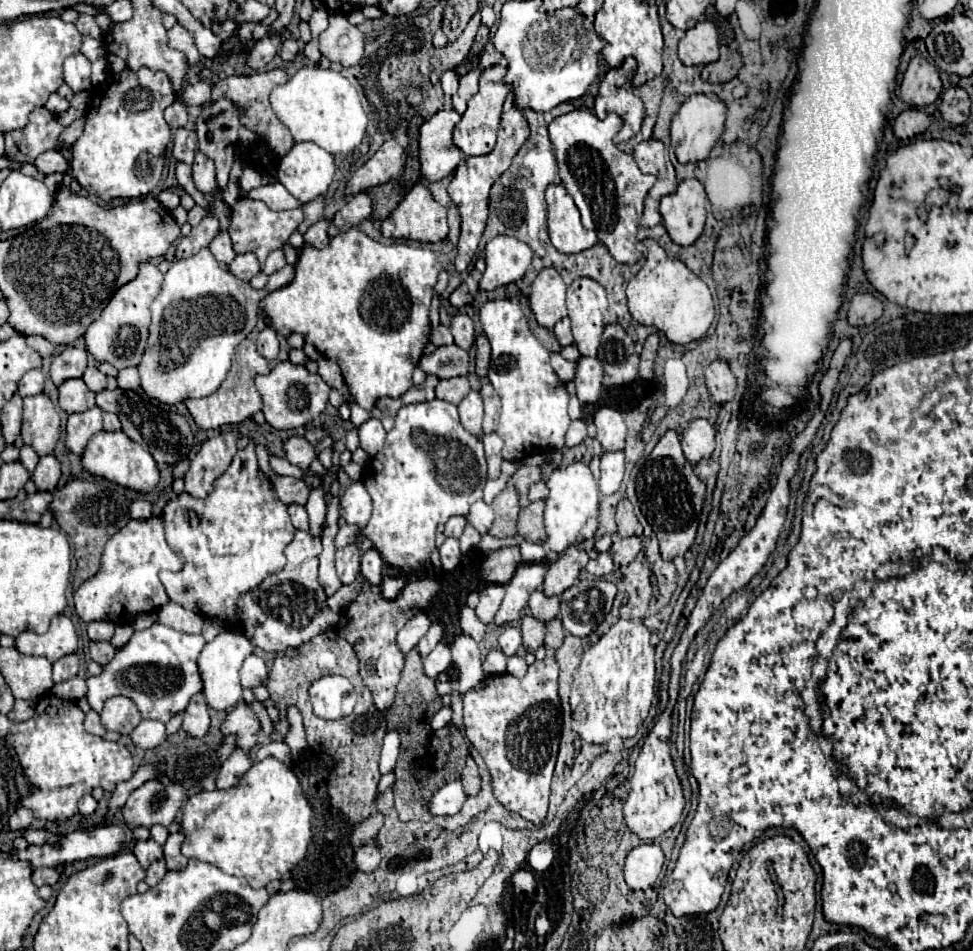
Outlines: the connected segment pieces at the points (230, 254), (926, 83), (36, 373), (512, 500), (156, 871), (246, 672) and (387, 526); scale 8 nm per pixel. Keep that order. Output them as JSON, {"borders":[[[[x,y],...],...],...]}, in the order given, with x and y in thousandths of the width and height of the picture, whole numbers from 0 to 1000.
{"borders":[[[[225,244],[225,246],[217,252],[215,263],[217,263],[219,269],[221,269],[225,275],[229,275],[229,278],[235,278],[235,275],[242,271],[242,263],[239,263],[239,259],[237,259],[237,250],[235,250],[233,244]]],[[[940,59],[926,86],[926,105],[934,111],[953,111],[961,107],[969,95],[963,72],[949,59]]],[[[30,389],[22,400],[20,400],[20,408],[17,408],[17,414],[22,419],[26,416],[36,416],[36,414],[42,414],[44,412],[44,391],[42,389]]],[[[521,511],[515,519],[509,522],[505,528],[505,534],[509,538],[509,549],[503,555],[503,562],[509,566],[521,566],[521,564],[531,564],[531,543],[533,543],[533,524],[529,519],[527,511]]],[[[159,904],[159,906],[151,913],[151,923],[149,923],[149,927],[151,927],[153,932],[161,932],[161,930],[165,927],[165,923],[170,921],[170,917],[172,917],[170,904]]],[[[258,688],[248,702],[248,721],[250,723],[262,723],[274,717],[274,700],[270,696],[270,692],[266,692],[264,688]]],[[[443,421],[414,427],[406,440],[404,452],[398,456],[394,473],[381,484],[381,492],[375,501],[375,511],[383,528],[381,545],[375,555],[353,551],[344,564],[344,574],[355,576],[369,564],[376,565],[383,570],[387,578],[392,578],[392,587],[400,595],[410,597],[410,610],[418,612],[418,606],[431,601],[441,591],[441,583],[448,577],[449,553],[457,551],[468,540],[480,543],[484,530],[496,524],[498,505],[501,488],[496,479],[494,461],[476,452],[468,425]]]]}

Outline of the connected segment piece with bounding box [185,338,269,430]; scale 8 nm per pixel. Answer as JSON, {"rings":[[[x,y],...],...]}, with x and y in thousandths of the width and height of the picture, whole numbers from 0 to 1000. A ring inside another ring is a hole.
{"rings":[[[252,355],[239,370],[239,381],[237,381],[237,387],[235,387],[229,404],[211,419],[192,419],[190,421],[190,427],[194,429],[200,446],[209,452],[215,452],[215,450],[225,450],[229,446],[246,446],[246,444],[258,440],[262,433],[266,433],[270,429],[268,416],[262,410],[262,395],[274,393],[274,391],[276,391],[274,379],[264,370],[262,360]]]}

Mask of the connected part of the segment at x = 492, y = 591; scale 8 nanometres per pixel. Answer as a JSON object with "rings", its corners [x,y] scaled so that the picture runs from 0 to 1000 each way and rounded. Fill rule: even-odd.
{"rings":[[[503,614],[501,618],[496,618],[492,623],[492,635],[488,639],[488,646],[496,656],[507,654],[517,627],[519,627],[519,616],[515,616],[515,614]]]}

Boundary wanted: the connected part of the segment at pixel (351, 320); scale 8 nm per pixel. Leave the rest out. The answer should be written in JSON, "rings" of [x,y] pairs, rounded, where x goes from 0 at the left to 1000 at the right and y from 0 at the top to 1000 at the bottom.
{"rings":[[[361,240],[346,246],[332,263],[313,257],[303,278],[301,297],[274,309],[266,318],[266,332],[274,332],[276,345],[291,355],[301,349],[311,351],[313,360],[322,362],[334,376],[346,381],[361,416],[371,429],[381,431],[390,419],[410,419],[424,406],[424,387],[435,374],[435,366],[443,351],[441,322],[453,282],[449,267],[443,263],[418,257],[396,259],[367,240]]]}

